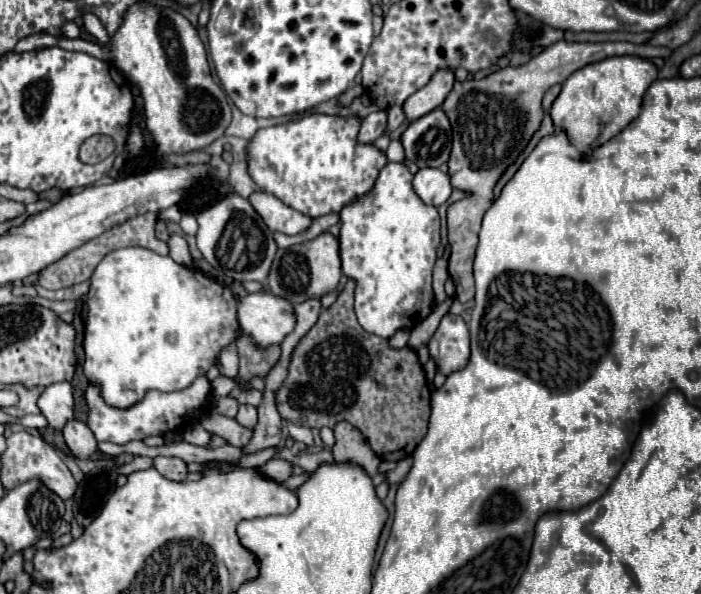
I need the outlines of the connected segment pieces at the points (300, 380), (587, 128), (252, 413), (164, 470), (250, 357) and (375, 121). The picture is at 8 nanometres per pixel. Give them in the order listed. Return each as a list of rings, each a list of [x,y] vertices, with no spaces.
[[[349,279],[345,283],[343,293],[339,293],[337,301],[319,315],[317,323],[295,347],[289,365],[289,375],[281,391],[277,393],[277,409],[283,419],[311,429],[333,429],[339,421],[347,421],[363,433],[363,437],[369,441],[371,449],[379,459],[397,463],[399,459],[411,455],[417,443],[427,433],[431,391],[427,387],[427,379],[417,361],[415,351],[411,351],[409,347],[395,351],[387,345],[387,339],[367,333],[357,323],[357,317],[353,313],[353,291],[355,281]]]
[[[615,55],[597,63],[589,63],[571,73],[563,83],[563,89],[549,111],[555,129],[563,129],[577,149],[595,147],[617,135],[639,115],[643,95],[655,79],[655,63],[637,55]]]
[[[239,405],[239,411],[237,411],[235,419],[241,425],[245,425],[245,427],[255,427],[255,423],[257,423],[257,409],[253,405]]]
[[[159,455],[153,459],[153,465],[165,479],[171,479],[171,481],[185,481],[187,479],[187,463],[179,457]]]
[[[239,335],[237,339],[239,345],[239,379],[243,379],[243,387],[249,385],[249,379],[253,375],[261,375],[265,377],[267,371],[277,363],[279,359],[279,347],[267,347],[267,349],[259,349],[251,343],[251,339],[247,335]]]
[[[373,111],[373,113],[369,113],[369,115],[363,119],[363,123],[361,123],[359,141],[361,141],[361,143],[373,143],[373,141],[379,139],[385,131],[387,131],[387,113],[385,113],[385,111]]]

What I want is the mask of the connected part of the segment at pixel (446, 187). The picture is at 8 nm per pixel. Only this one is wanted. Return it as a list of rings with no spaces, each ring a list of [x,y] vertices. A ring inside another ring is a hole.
[[[419,169],[413,179],[413,189],[425,205],[443,205],[451,197],[449,175],[439,169]]]

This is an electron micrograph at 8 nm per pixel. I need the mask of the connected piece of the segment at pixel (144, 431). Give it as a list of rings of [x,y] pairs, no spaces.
[[[199,375],[199,379],[195,379],[195,383],[191,383],[191,387],[183,389],[183,391],[173,391],[173,393],[163,393],[163,391],[147,391],[147,395],[143,395],[143,399],[127,409],[119,409],[119,407],[111,407],[107,403],[103,403],[103,397],[99,395],[99,385],[97,383],[89,383],[85,389],[85,401],[89,407],[89,415],[87,415],[87,425],[93,431],[97,441],[109,441],[115,445],[127,445],[131,441],[143,441],[145,437],[151,435],[167,435],[179,429],[185,429],[185,425],[197,421],[201,415],[207,413],[209,409],[209,397],[211,397],[211,383],[207,379],[207,375]]]

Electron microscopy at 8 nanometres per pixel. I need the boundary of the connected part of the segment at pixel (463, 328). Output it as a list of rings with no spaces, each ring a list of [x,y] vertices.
[[[445,315],[441,319],[437,333],[429,341],[429,355],[445,377],[467,365],[469,329],[459,315]]]

